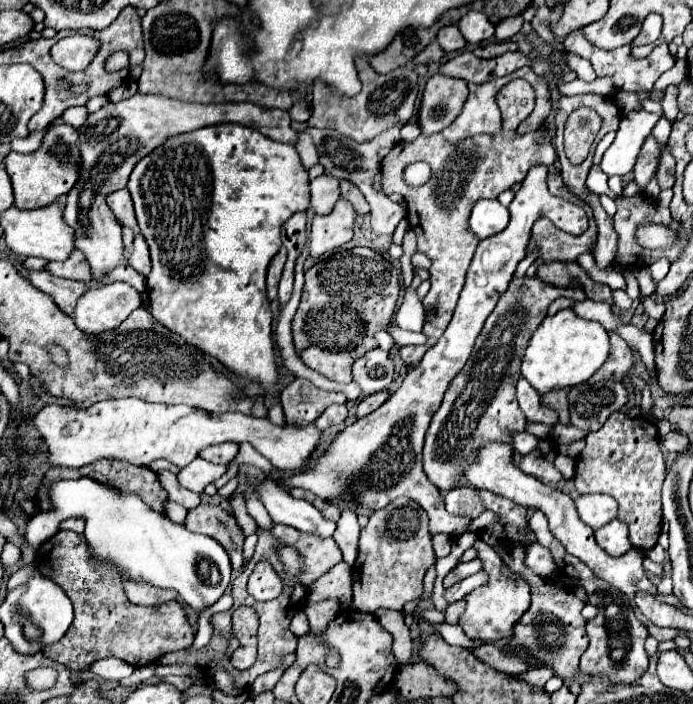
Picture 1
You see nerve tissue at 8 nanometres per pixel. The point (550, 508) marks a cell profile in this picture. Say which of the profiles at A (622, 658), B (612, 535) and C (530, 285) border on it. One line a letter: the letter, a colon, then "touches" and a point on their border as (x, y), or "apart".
A: touches (577, 556)
B: touches (606, 550)
C: touches (478, 450)

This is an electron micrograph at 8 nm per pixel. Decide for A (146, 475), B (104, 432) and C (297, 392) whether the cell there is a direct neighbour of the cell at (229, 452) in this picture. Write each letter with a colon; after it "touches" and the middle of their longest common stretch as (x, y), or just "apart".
A: apart
B: touches (217, 443)
C: apart

